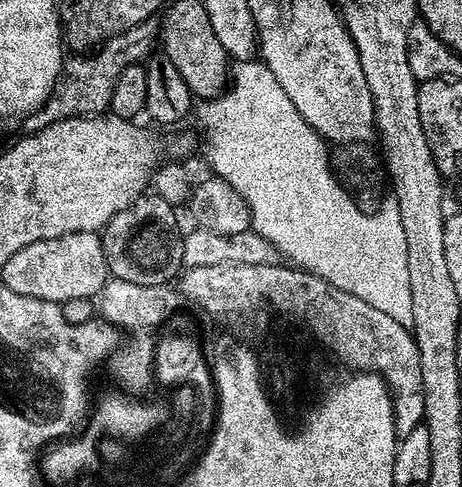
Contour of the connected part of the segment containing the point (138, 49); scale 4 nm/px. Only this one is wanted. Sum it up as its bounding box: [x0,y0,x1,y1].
[23,25,152,135]

